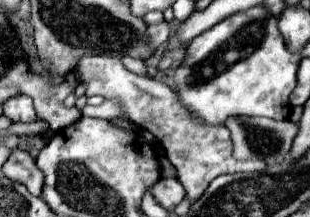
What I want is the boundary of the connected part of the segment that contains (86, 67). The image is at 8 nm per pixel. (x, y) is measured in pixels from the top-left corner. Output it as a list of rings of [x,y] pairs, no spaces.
[[[85,55],[77,61],[79,83],[85,85],[85,95],[101,95],[105,99],[119,97],[125,105],[127,115],[145,131],[153,133],[155,139],[165,149],[167,159],[177,169],[177,179],[185,187],[187,197],[195,201],[203,195],[213,177],[223,173],[239,173],[239,171],[263,171],[267,165],[261,159],[235,159],[233,157],[233,141],[227,127],[197,127],[189,123],[189,115],[185,115],[185,107],[177,103],[173,89],[157,79],[147,75],[135,75],[127,71],[121,59],[111,59],[107,55]]]

